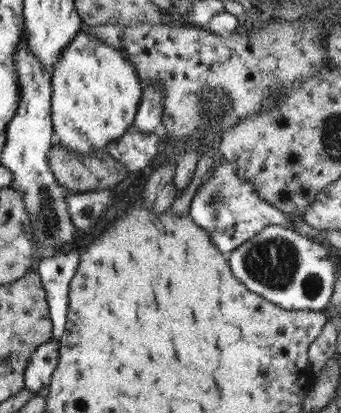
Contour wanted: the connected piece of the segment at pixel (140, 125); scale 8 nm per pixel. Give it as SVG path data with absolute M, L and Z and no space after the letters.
M148 85L142 89L132 126L139 134L158 132L161 118L162 91L156 85Z

